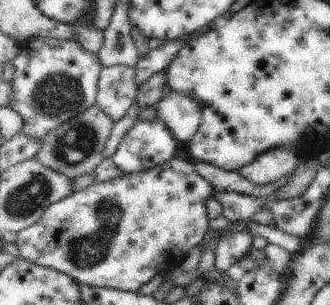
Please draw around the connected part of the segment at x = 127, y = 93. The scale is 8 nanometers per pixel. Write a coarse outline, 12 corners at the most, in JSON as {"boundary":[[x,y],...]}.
{"boundary":[[136,69],[101,70],[95,104],[113,126],[135,106]]}

